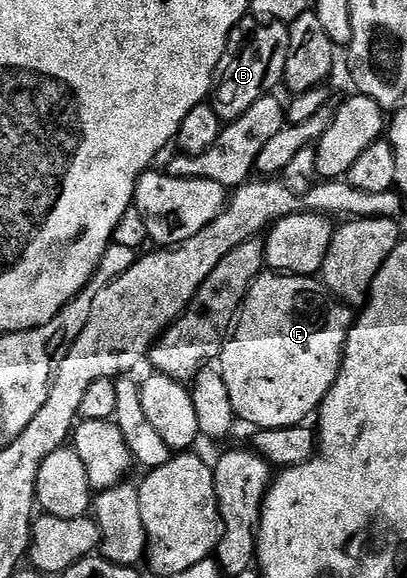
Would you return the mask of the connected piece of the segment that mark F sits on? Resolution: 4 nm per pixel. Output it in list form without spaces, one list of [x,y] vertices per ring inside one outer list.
[[[265,271],[256,278],[248,289],[248,294],[244,297],[244,304],[238,314],[238,320],[231,330],[230,336],[225,340],[224,349],[218,358],[218,364],[222,375],[226,379],[226,387],[230,391],[230,403],[234,403],[234,411],[241,422],[248,425],[256,425],[257,430],[261,429],[285,429],[295,425],[305,424],[308,416],[315,414],[324,396],[330,391],[330,387],[336,382],[336,377],[340,374],[340,364],[344,358],[344,344],[348,338],[349,331],[352,330],[354,313],[349,306],[339,302],[315,276],[298,277],[295,273],[278,273],[275,271]]]

